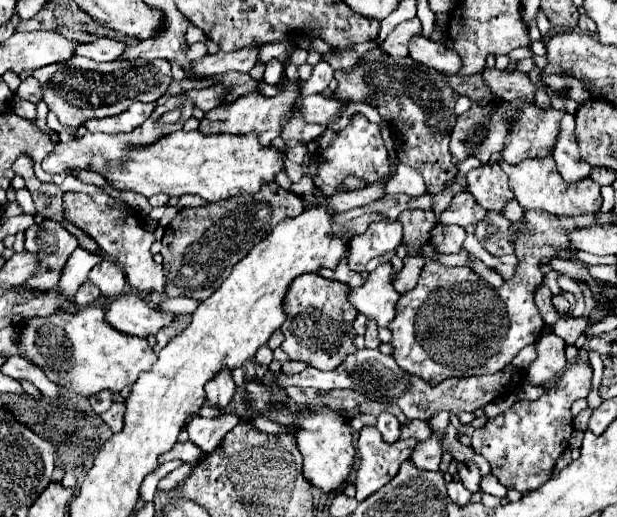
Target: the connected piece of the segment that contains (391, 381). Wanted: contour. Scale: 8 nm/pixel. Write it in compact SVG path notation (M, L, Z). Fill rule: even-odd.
M358 350L352 352L336 370L332 372L322 372L314 366L308 366L304 372L288 376L282 374L280 378L276 378L274 388L284 388L284 386L298 386L298 388L316 388L316 390L332 390L332 388L350 388L356 392L362 392L368 400L376 400L376 402L388 402L388 404L396 404L400 406L400 410L404 412L404 416L408 420L428 420L432 416L436 416L438 412L446 410L452 414L460 414L460 412L474 412L478 408L484 408L486 404L490 404L492 400L500 398L502 394L510 392L510 384L512 390L520 384L522 380L522 370L508 364L502 372L496 372L494 376L470 376L470 378L450 378L444 380L436 386L426 384L424 380L420 380L418 376L410 376L406 370L402 370L392 356L382 354L378 350Z

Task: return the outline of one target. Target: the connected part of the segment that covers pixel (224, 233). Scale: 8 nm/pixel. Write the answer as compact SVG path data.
M276 182L264 184L256 194L232 196L230 200L212 202L202 208L182 208L176 218L166 226L162 238L162 256L166 284L164 292L150 292L150 302L158 304L168 298L186 296L198 302L206 300L218 290L218 284L230 276L234 264L270 234L274 224L284 218L294 218L304 212L302 198L280 188Z

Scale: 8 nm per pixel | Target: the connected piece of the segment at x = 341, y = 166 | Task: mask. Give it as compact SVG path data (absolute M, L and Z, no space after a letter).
M358 112L350 118L348 126L342 128L342 130L336 134L334 142L332 142L328 148L324 148L324 150L320 150L320 152L316 154L316 160L318 160L318 174L316 174L316 178L314 178L314 186L316 186L322 194L326 194L326 196L336 194L336 192L340 190L342 182L344 182L348 176L356 176L356 178L360 178L360 180L364 180L364 182L370 184L370 182L374 182L374 180L386 178L386 172L390 172L390 168L388 168L388 164L390 164L390 160L388 160L388 150L386 150L386 146L384 146L382 136L380 136L380 126L368 122L368 120L366 120L362 114L358 114Z

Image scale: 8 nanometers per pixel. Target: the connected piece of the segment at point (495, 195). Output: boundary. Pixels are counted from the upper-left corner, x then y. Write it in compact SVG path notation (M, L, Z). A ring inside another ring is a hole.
M484 164L466 174L468 192L484 210L500 212L512 198L506 174L498 164Z

